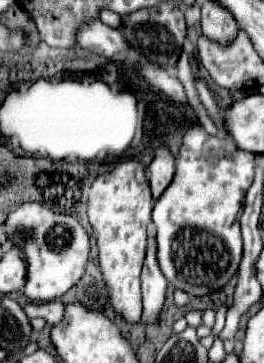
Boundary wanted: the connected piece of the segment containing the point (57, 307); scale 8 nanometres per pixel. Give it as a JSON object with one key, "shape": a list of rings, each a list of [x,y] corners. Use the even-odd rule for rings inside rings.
{"shape":[[[48,301],[48,303],[32,303],[24,307],[26,315],[32,317],[44,317],[50,325],[56,325],[64,317],[64,303],[60,301]]]}

